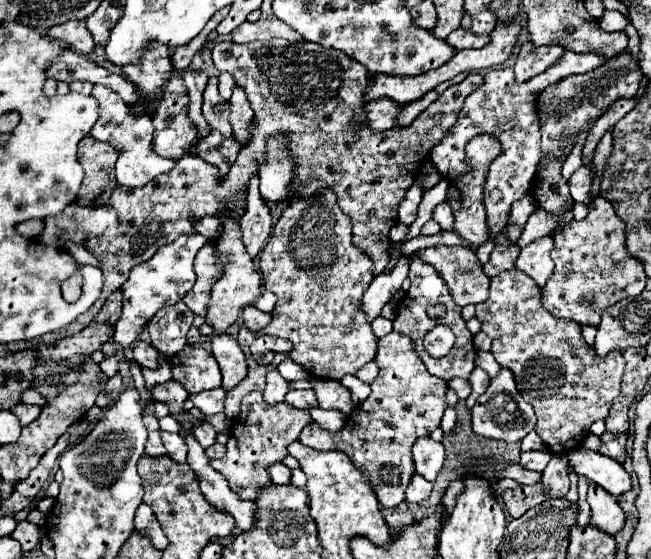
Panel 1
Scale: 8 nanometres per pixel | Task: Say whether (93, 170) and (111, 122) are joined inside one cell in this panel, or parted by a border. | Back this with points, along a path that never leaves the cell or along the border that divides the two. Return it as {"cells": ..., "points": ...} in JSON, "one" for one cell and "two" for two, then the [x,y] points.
{"cells":"two","points":[[89,136],[92,136],[94,139],[97,139],[101,142],[111,143],[119,151],[119,159],[115,165],[116,180],[119,184]]}

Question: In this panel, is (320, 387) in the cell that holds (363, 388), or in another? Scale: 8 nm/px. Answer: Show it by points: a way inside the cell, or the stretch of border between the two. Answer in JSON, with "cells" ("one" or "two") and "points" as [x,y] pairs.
{"cells":"two","points":[[341,380],[341,382],[344,384],[344,387],[347,387],[350,390],[351,398],[352,401],[355,403],[355,406]]}

